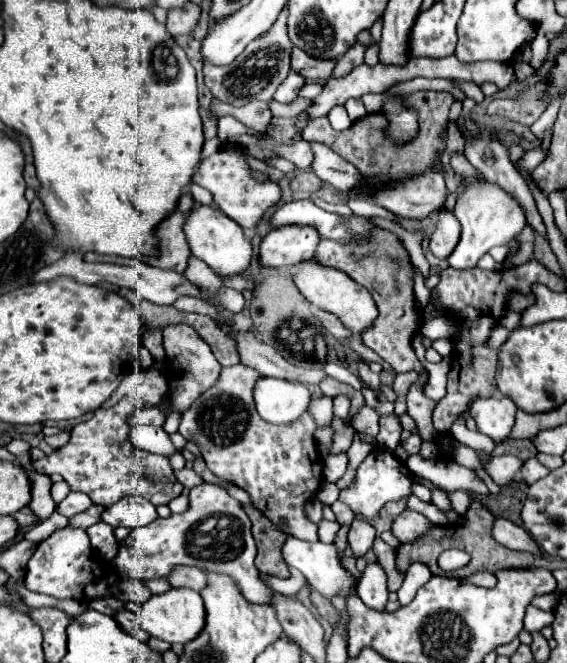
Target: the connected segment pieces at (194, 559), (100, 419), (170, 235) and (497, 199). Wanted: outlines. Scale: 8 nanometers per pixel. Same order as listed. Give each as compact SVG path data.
M200 483L200 485L190 489L190 507L188 507L186 513L170 515L168 519L156 519L154 523L150 523L146 527L132 529L130 535L120 542L120 549L118 549L113 563L120 576L127 576L128 563L130 559L135 559L138 561L138 569L140 569L140 575L142 575L140 579L144 579L144 581L156 579L156 577L164 577L166 579L172 573L172 569L180 567L180 565L206 569L210 573L220 573L220 575L232 577L236 581L236 585L240 587L240 593L244 595L244 599L248 599L250 603L270 605L272 599L274 599L274 591L268 589L258 579L258 571L254 567L254 557L256 557L256 543L254 543L252 533L250 533L250 519L244 513L244 509L240 507L240 503L236 499L232 499L218 485Z
M126 395L118 405L110 409L96 409L92 419L78 423L72 429L72 439L64 447L52 451L44 459L32 461L34 471L42 471L44 475L62 475L72 491L86 493L96 505L108 507L128 495L142 495L156 507L168 505L182 493L184 487L176 481L168 457L152 455L132 445L128 437L128 419L140 405L144 405L144 399L140 395Z
M176 211L158 225L156 239L158 239L160 257L146 259L148 265L160 267L160 269L172 269L176 273L184 273L188 259L192 255L188 241L184 239L184 229L182 229L184 221L186 221L186 215Z
M482 177L462 179L462 183L464 183L464 191L456 195L456 207L454 207L454 215L462 225L462 237L454 253L450 255L448 263L454 269L476 267L478 259L484 253L488 253L494 245L510 245L510 255L512 255L518 249L518 243L514 237L526 225L524 209L520 207L520 203L516 203L516 199L508 195L508 191L504 191L496 183L490 183Z

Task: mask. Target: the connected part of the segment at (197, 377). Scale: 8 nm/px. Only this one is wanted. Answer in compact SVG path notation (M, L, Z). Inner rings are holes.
M184 323L164 327L164 349L166 349L164 375L166 375L166 381L168 381L168 393L164 395L162 403L168 405L170 411L182 413L206 389L210 389L216 383L216 379L220 375L220 363L214 359L206 341L190 325L184 325Z

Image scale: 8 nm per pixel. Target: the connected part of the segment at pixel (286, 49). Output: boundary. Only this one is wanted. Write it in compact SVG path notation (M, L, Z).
M286 9L280 13L278 21L272 25L270 31L256 37L246 49L228 65L212 65L204 63L204 83L212 91L218 101L230 103L234 107L242 107L250 101L272 101L276 87L284 81L290 73L290 51L292 43L288 41L286 29Z

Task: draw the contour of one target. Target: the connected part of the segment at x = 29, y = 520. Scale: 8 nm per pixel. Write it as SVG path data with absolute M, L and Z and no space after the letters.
M24 507L24 509L16 511L16 513L12 515L12 517L16 519L16 523L18 523L20 527L28 527L28 525L36 525L36 517L34 517L34 513L30 511L30 507Z

